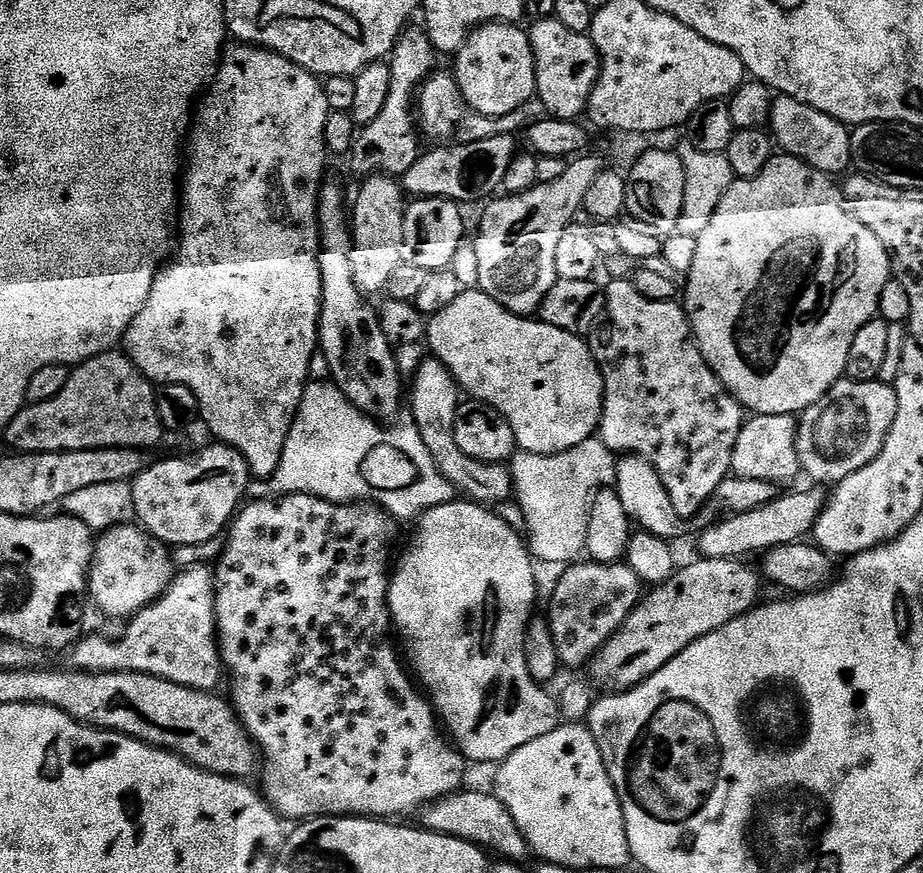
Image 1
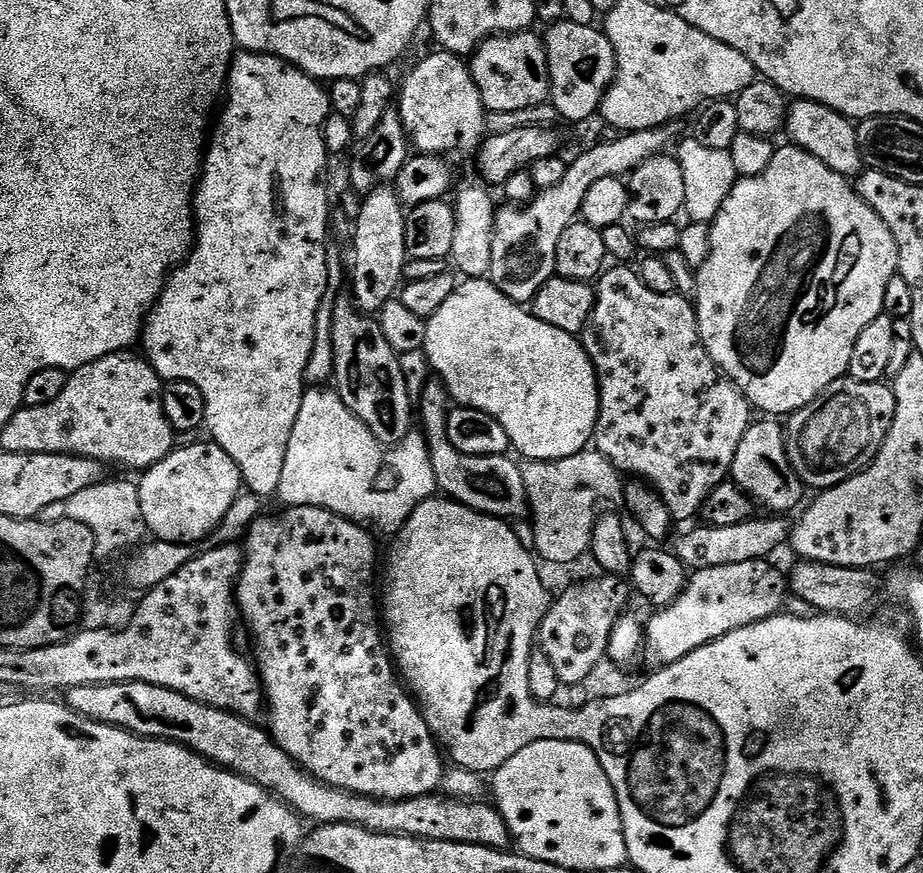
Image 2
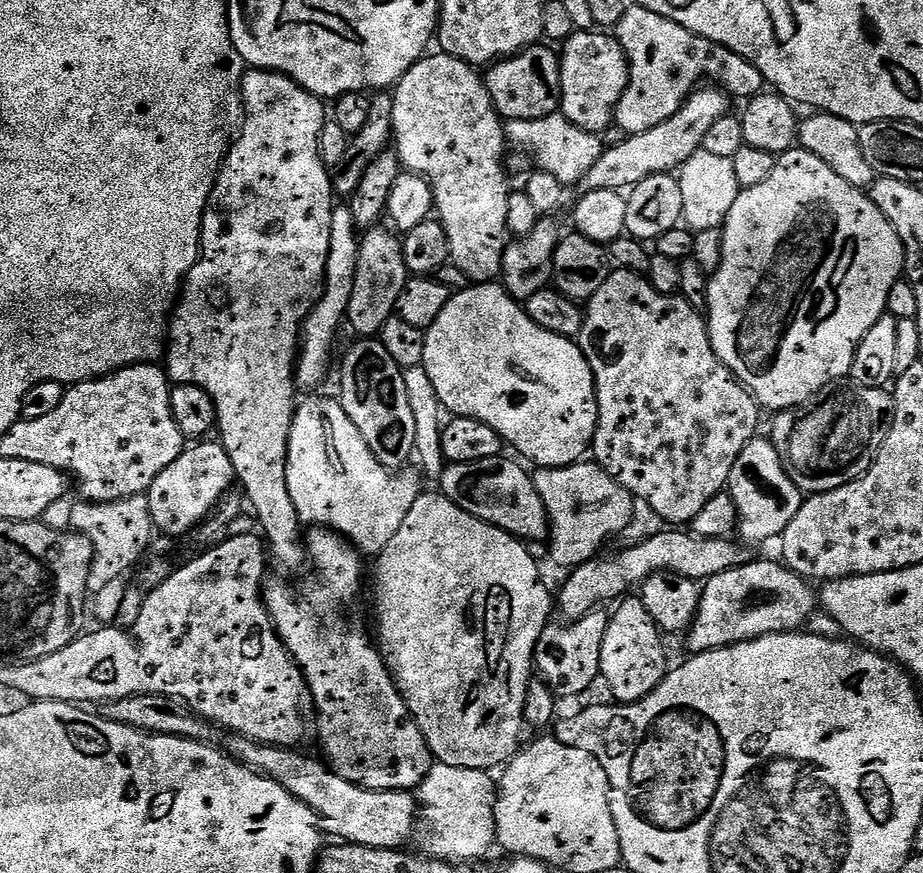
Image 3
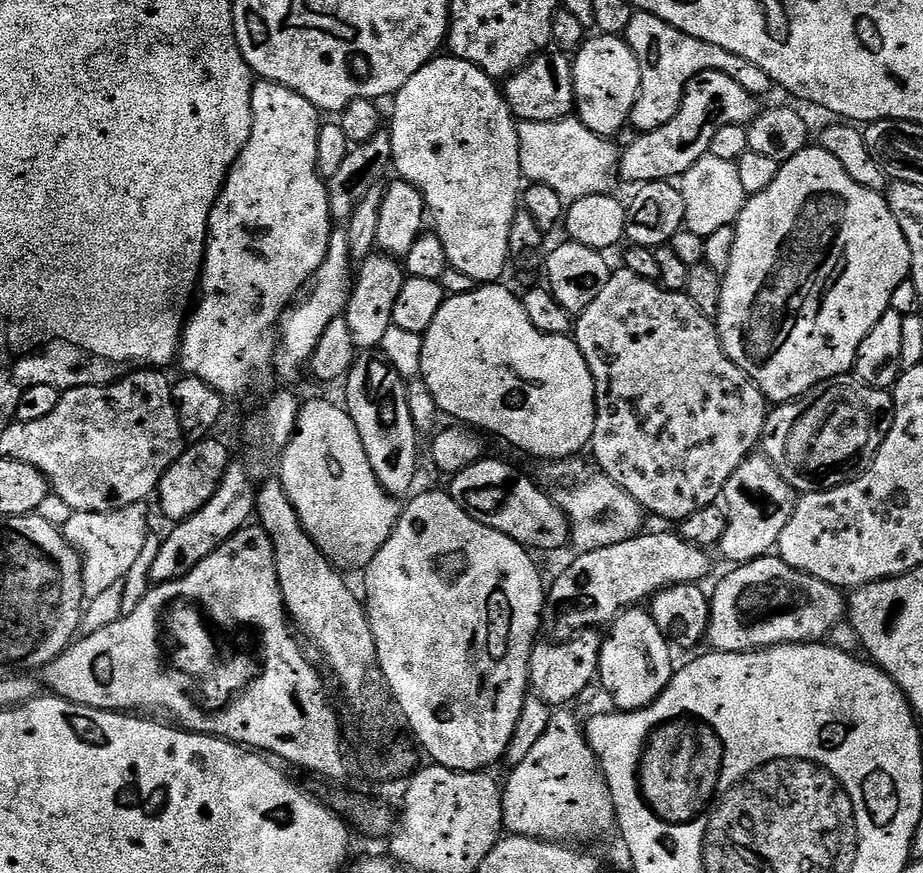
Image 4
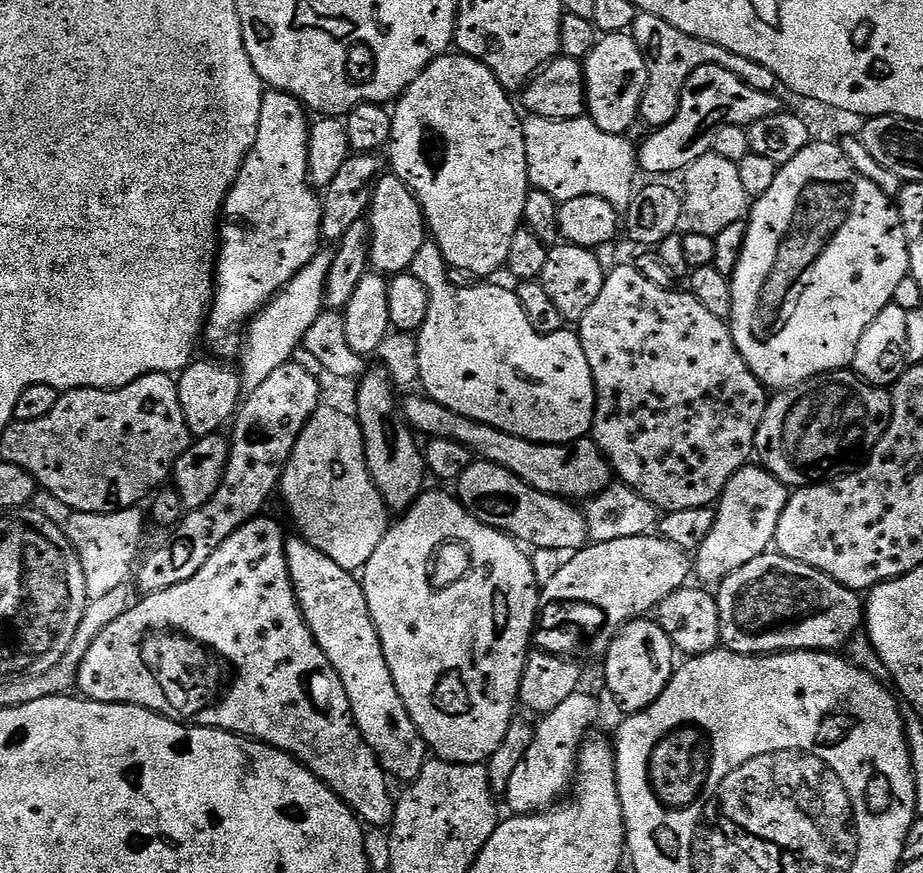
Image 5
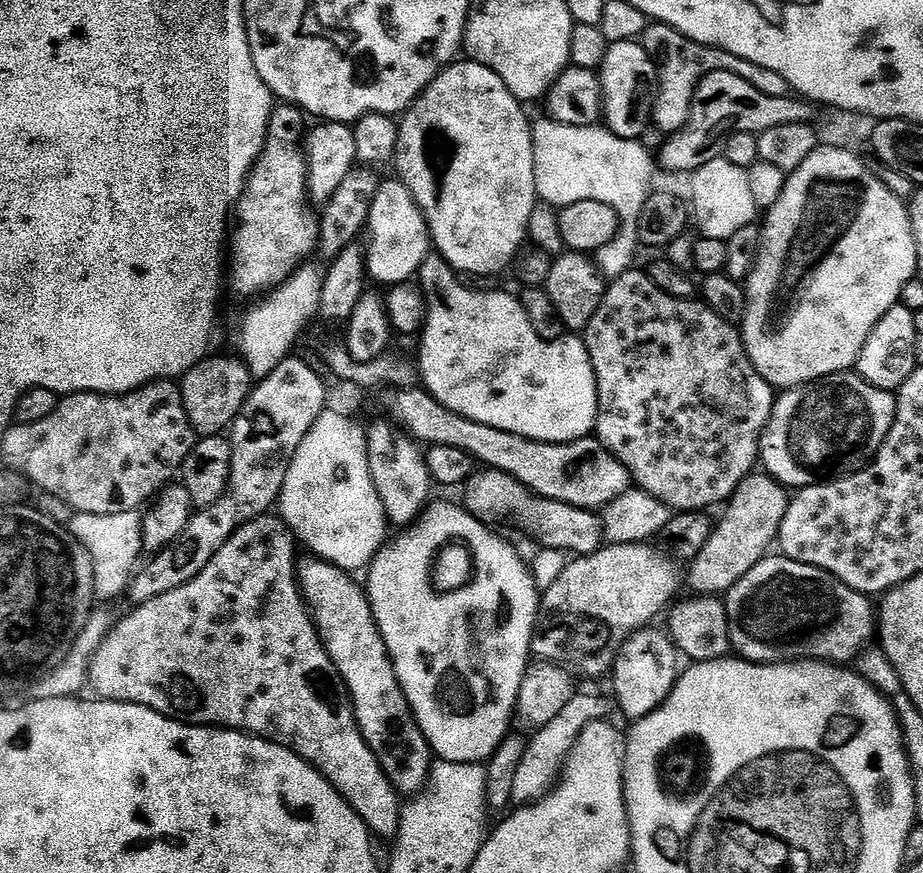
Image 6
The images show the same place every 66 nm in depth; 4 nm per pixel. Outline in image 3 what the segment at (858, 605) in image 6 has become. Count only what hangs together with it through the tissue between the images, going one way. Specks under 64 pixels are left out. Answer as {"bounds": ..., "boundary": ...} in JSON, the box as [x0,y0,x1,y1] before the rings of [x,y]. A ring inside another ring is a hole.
{"bounds":[686,559,817,653],"boundary":[[[753,559],[750,564],[731,568],[703,581],[700,605],[686,632],[689,653],[712,652],[716,648],[729,648],[731,644],[741,644],[747,640],[757,640],[759,636],[769,636],[771,632],[794,632],[803,629],[817,608],[817,593],[804,577],[792,572],[783,563],[775,564],[772,560]]]}

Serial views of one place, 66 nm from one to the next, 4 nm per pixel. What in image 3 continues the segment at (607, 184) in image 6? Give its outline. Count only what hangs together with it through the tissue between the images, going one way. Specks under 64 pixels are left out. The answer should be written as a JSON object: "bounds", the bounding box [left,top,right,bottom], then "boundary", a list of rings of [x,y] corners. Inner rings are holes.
{"bounds":[506,114,605,186],"boundary":[[[563,114],[537,120],[509,120],[506,124],[506,136],[511,143],[513,140],[519,149],[531,153],[535,163],[537,160],[540,163],[537,165],[543,171],[562,174],[563,183],[568,186],[579,185],[590,170],[590,166],[598,162],[605,149],[605,145],[600,144],[601,137],[597,133],[587,132],[574,126],[574,122],[567,120]]]}

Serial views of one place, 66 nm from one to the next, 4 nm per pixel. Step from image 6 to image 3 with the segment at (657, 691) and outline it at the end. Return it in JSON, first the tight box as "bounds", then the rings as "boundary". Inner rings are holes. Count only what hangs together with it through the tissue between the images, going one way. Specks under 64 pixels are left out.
{"bounds":[600,597,668,704],"boundary":[[[625,597],[609,617],[600,659],[601,677],[607,681],[613,699],[621,704],[633,704],[634,701],[643,700],[657,688],[668,673],[663,635],[640,598],[630,597]]]}

